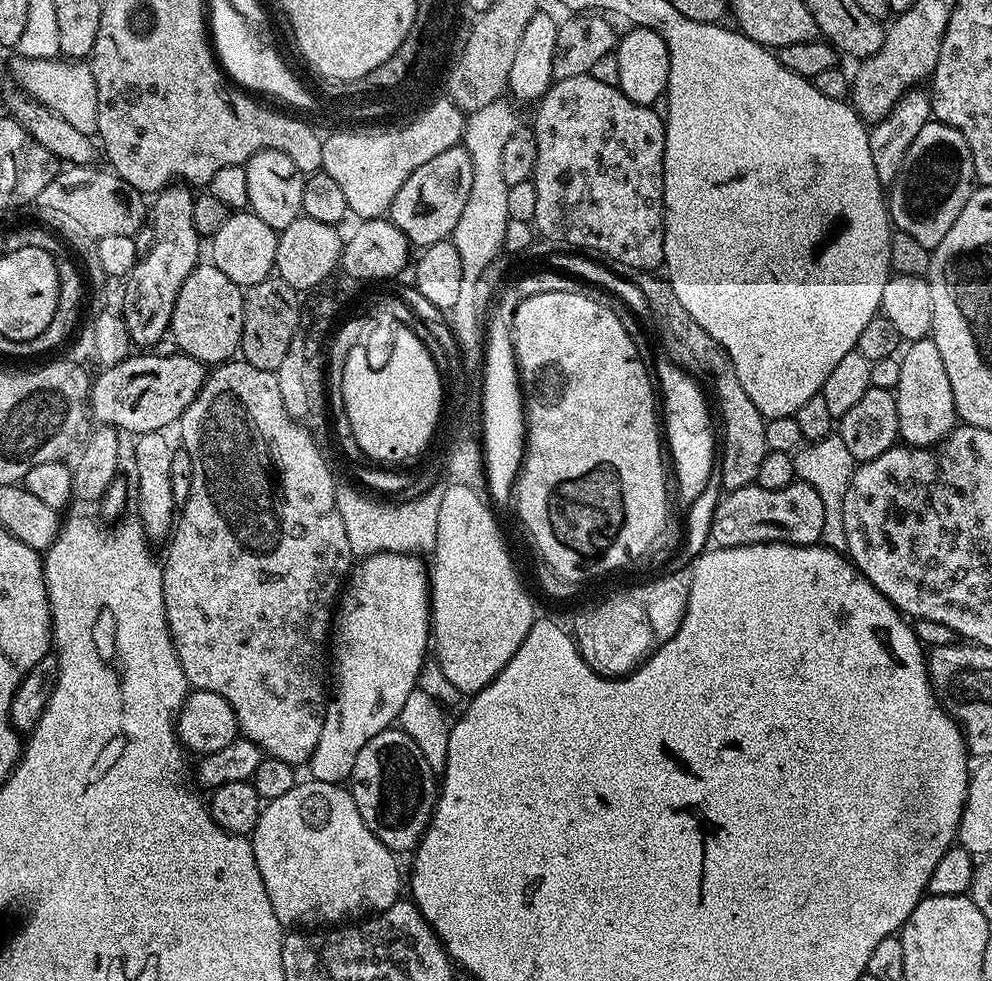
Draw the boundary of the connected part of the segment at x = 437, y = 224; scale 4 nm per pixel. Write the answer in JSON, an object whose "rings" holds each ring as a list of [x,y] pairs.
{"rings":[[[463,146],[442,150],[442,154],[430,158],[430,162],[422,162],[422,166],[418,166],[418,170],[402,182],[402,190],[394,194],[394,202],[387,215],[392,224],[402,230],[409,245],[416,247],[417,244],[417,249],[426,249],[439,240],[451,237],[465,209],[472,181],[471,158],[467,150]]]}

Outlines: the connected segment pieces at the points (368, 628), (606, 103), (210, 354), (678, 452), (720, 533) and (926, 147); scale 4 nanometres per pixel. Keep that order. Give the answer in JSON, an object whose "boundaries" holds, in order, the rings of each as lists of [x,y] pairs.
{"boundaries":[[[[376,552],[373,556],[365,556],[353,567],[350,573],[350,582],[345,583],[334,609],[334,627],[330,632],[330,672],[336,675],[336,689],[331,689],[330,699],[324,709],[324,721],[322,722],[322,734],[318,736],[318,746],[314,746],[314,754],[308,759],[307,771],[310,770],[311,779],[318,782],[330,782],[343,785],[351,777],[354,770],[354,761],[358,759],[358,750],[374,738],[374,734],[382,734],[382,730],[393,727],[399,721],[402,706],[406,706],[406,698],[418,687],[420,672],[426,663],[426,657],[430,652],[430,568],[424,564],[419,555],[411,552]]],[[[592,75],[575,76],[565,80],[556,80],[552,87],[540,97],[536,108],[536,136],[526,126],[520,126],[507,139],[502,151],[503,181],[506,186],[518,186],[518,182],[531,180],[534,190],[538,190],[538,203],[534,210],[534,228],[541,237],[562,242],[565,249],[579,250],[599,258],[605,265],[624,274],[644,272],[652,274],[664,262],[664,126],[654,110],[647,104],[630,102],[626,94],[622,94],[619,86],[606,86],[606,82],[598,82]]],[[[201,262],[195,270],[182,282],[182,290],[178,290],[178,298],[174,302],[174,314],[170,325],[170,336],[176,339],[175,346],[181,353],[199,360],[205,366],[223,364],[240,352],[242,338],[242,318],[244,317],[244,292],[222,270],[218,270],[211,262]]],[[[666,354],[660,356],[656,368],[654,364],[654,376],[660,391],[664,438],[670,464],[671,467],[672,464],[674,466],[674,474],[679,484],[678,496],[683,505],[689,506],[704,491],[716,465],[716,445],[714,446],[708,410],[709,401],[703,387],[693,377],[674,364]]],[[[793,482],[782,489],[768,490],[762,485],[747,484],[733,492],[724,492],[714,510],[711,543],[718,548],[733,548],[747,544],[819,544],[822,526],[826,522],[826,506],[818,498],[818,490],[803,482]]],[[[931,119],[922,130],[918,130],[914,142],[910,142],[910,150],[906,150],[906,158],[902,162],[902,170],[898,170],[895,180],[890,185],[886,196],[886,203],[890,213],[890,220],[899,231],[910,234],[921,246],[929,250],[938,246],[942,238],[954,222],[958,222],[958,214],[962,214],[962,206],[971,198],[974,191],[976,171],[970,154],[970,146],[966,146],[966,138],[954,130],[954,126],[946,126],[941,120]]]]}

